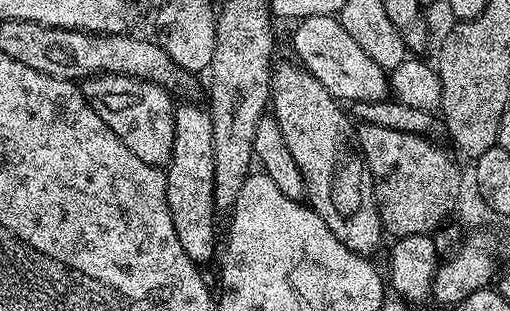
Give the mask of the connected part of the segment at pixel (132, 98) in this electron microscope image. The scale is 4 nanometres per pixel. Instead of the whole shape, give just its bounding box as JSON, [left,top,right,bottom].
[81,73,174,167]

